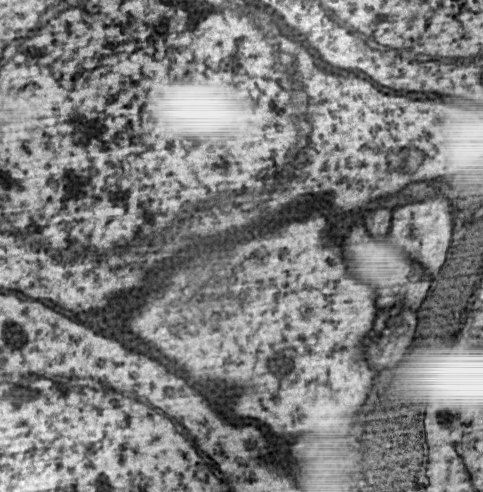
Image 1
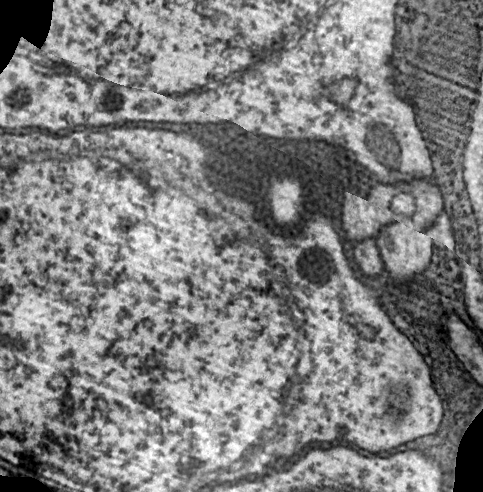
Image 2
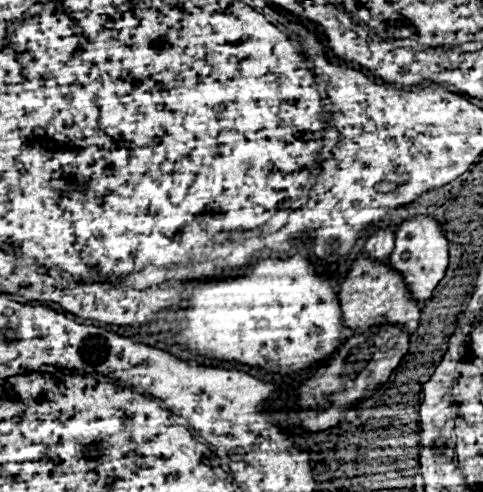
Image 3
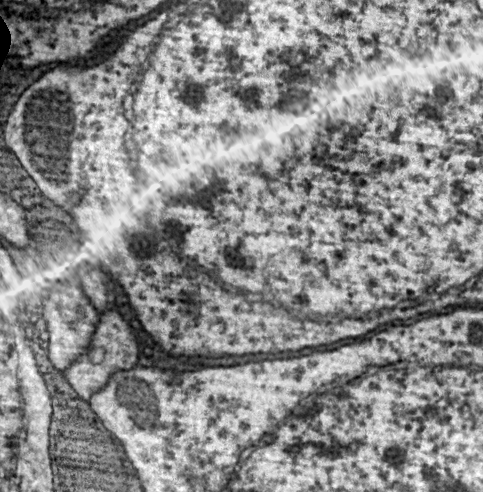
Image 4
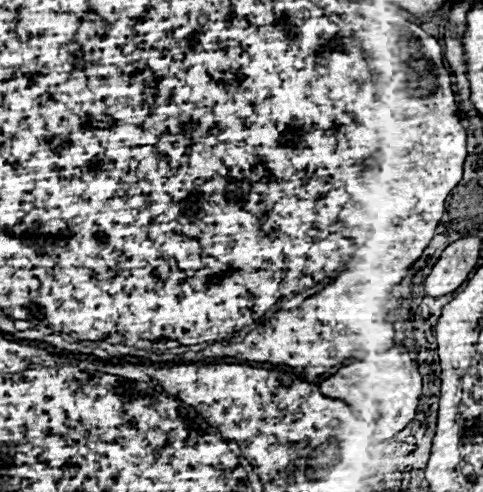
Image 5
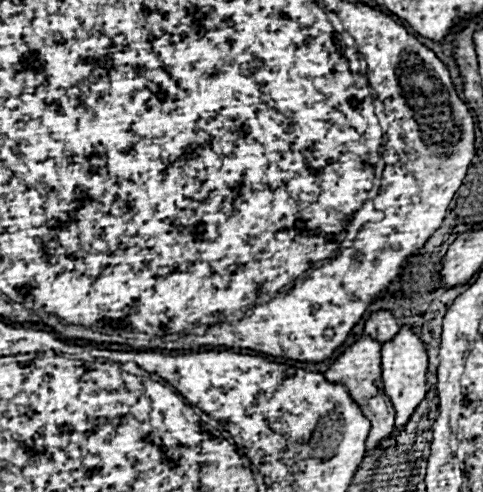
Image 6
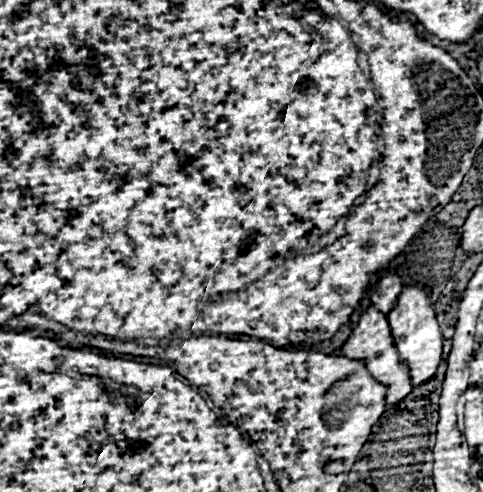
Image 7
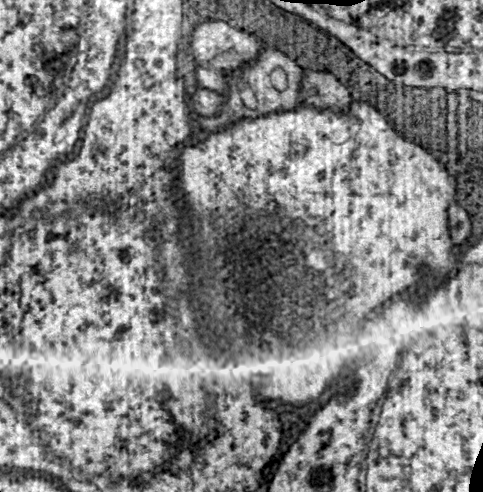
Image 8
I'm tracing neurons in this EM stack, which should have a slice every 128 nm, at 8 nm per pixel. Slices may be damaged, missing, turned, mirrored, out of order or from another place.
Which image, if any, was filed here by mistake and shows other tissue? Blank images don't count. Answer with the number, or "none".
none

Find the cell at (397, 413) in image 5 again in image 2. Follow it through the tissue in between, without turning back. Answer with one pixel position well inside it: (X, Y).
(406, 245)

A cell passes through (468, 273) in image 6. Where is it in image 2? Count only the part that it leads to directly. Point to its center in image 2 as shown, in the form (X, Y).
(464, 341)

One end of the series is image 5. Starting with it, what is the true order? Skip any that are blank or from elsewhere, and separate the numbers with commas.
5, 6, 7, 4, 2, 3, 1, 8

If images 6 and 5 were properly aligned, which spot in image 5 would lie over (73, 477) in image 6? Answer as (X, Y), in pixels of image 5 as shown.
(73, 484)

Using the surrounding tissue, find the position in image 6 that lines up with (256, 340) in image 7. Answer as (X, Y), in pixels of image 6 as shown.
(247, 354)

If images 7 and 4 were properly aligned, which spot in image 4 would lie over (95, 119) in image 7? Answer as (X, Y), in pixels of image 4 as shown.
(369, 107)

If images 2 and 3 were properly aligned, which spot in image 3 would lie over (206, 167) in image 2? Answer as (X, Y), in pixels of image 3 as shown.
(201, 310)

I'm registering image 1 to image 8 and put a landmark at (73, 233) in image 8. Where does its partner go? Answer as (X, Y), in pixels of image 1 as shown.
(235, 86)

